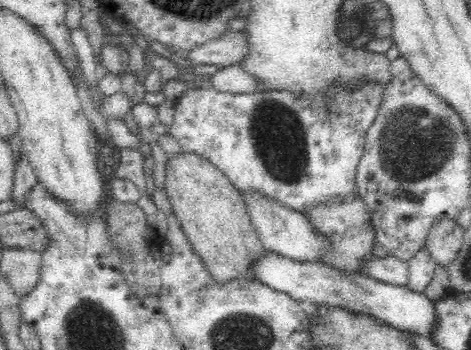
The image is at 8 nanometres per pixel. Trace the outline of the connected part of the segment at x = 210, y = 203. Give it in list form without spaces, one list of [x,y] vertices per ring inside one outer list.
[[[181,152],[169,158],[165,172],[166,195],[172,204],[172,211],[191,250],[202,260],[209,278],[217,284],[256,280],[253,266],[269,250],[257,236],[241,193],[217,167],[196,154]]]

